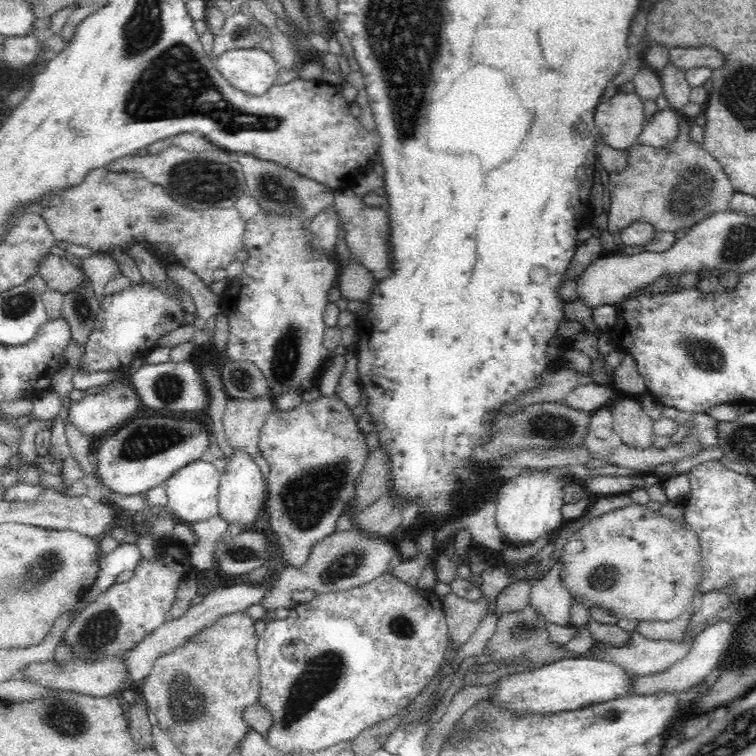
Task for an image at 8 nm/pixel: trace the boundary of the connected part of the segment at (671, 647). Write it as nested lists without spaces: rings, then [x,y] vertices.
[[[638,628],[626,631],[626,634],[628,634],[628,640],[624,642],[624,646],[610,646],[610,644],[604,644],[604,642],[598,642],[592,638],[590,644],[587,644],[586,650],[592,659],[612,663],[622,671],[622,675],[634,677],[656,674],[656,672],[668,668],[670,664],[682,659],[690,646],[690,643],[650,639],[650,636],[642,635],[642,631],[638,631]]]

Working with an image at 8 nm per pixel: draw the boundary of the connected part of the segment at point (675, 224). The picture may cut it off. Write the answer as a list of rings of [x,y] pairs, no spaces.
[[[677,107],[675,116],[678,132],[670,142],[654,147],[634,141],[624,150],[625,166],[608,172],[610,212],[606,228],[609,232],[620,232],[637,219],[652,223],[656,231],[678,231],[693,227],[713,213],[729,210],[729,202],[736,191],[726,168],[705,143],[692,139],[695,119]]]

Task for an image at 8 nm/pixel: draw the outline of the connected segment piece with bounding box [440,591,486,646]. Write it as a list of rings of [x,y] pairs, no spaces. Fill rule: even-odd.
[[[451,591],[440,604],[447,618],[449,635],[452,640],[459,642],[455,643],[459,646],[468,640],[484,618],[486,598],[476,602],[462,598]]]

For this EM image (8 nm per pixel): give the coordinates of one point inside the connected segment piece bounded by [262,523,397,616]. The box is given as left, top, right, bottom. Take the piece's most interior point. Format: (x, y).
(345, 558)

